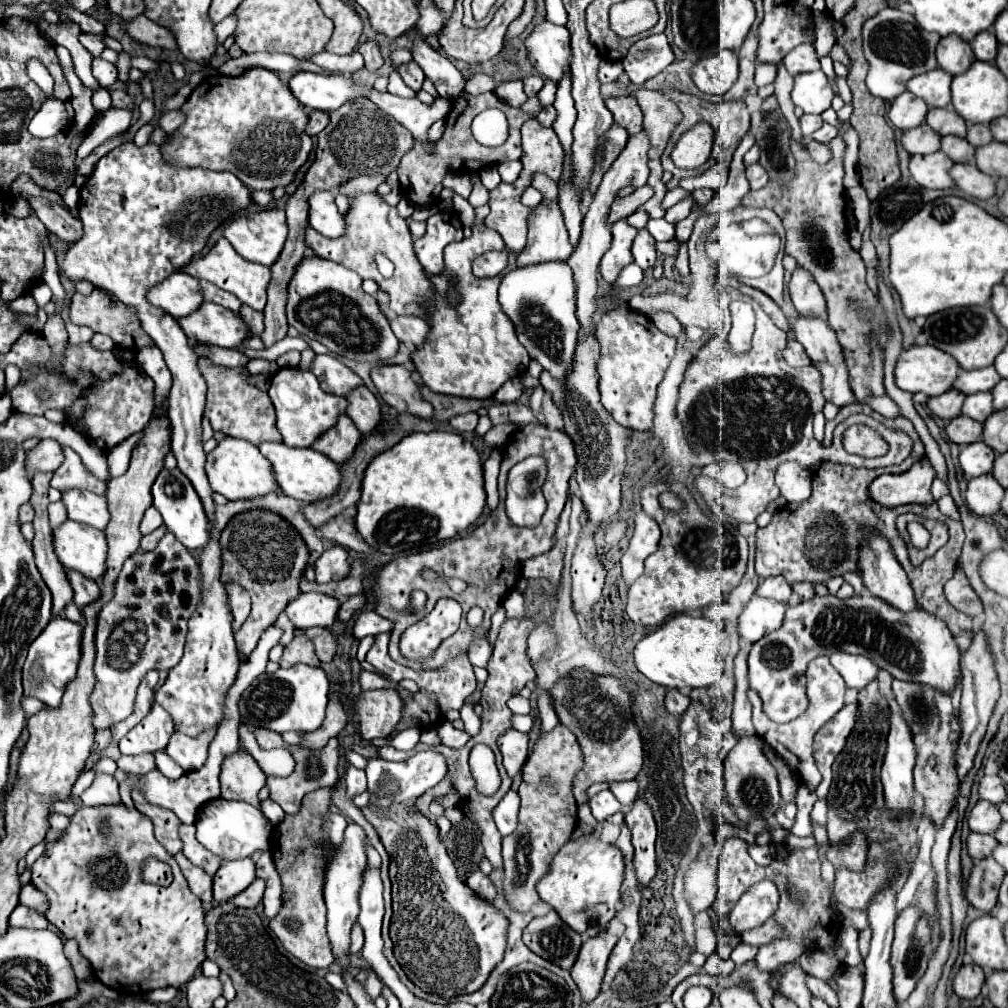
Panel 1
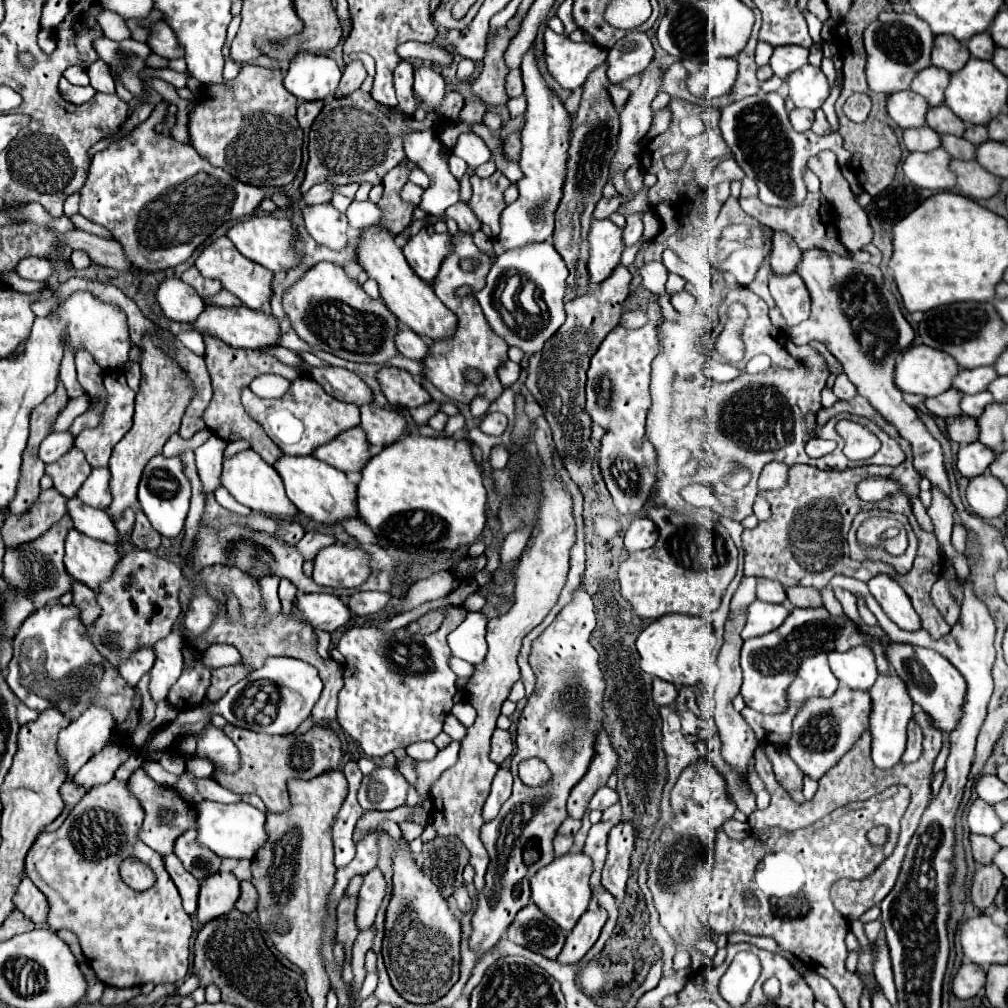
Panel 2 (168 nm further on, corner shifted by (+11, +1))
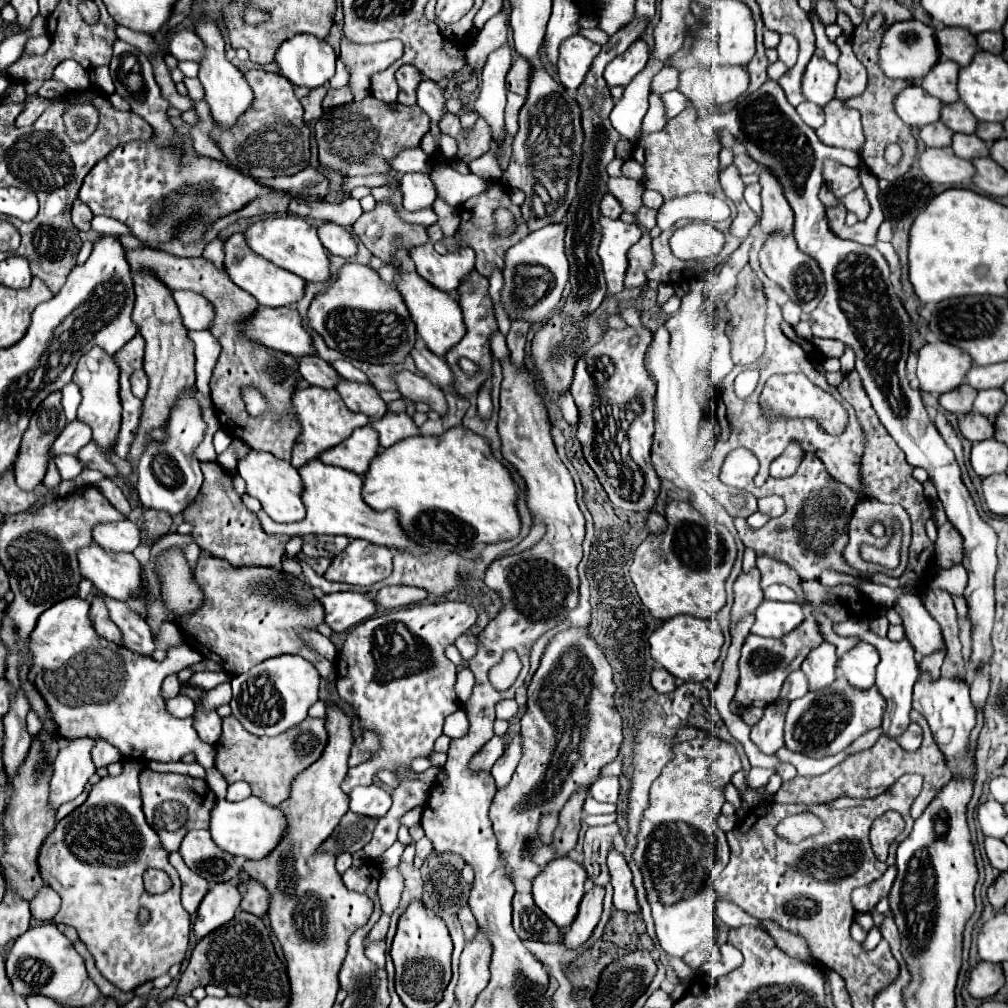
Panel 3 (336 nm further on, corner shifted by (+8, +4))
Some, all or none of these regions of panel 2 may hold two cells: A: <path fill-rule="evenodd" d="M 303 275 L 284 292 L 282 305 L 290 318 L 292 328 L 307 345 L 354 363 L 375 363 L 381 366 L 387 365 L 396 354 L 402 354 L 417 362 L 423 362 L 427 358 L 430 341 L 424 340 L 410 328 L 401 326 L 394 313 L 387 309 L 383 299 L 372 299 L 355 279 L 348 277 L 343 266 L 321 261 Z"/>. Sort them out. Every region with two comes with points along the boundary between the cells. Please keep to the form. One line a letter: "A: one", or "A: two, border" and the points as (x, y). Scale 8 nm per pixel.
A: two, border (401, 326), (394, 337), (394, 343), (399, 353)

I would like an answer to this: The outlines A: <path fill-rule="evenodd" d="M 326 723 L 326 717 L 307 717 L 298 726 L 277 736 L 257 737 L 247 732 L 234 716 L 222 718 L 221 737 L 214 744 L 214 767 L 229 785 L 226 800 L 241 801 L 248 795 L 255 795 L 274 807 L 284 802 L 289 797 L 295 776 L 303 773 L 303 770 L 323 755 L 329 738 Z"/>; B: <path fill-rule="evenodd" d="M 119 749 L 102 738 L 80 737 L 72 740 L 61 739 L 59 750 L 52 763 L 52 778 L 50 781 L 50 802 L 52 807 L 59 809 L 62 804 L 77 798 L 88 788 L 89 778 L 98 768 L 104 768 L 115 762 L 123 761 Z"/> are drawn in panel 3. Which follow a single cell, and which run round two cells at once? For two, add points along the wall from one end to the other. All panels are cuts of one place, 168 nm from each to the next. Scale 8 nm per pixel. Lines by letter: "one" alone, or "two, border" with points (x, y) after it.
A: two, border (229, 785), (235, 781), (244, 780), (250, 786), (252, 794)
B: two, border (96, 739), (90, 749), (91, 759), (96, 768)

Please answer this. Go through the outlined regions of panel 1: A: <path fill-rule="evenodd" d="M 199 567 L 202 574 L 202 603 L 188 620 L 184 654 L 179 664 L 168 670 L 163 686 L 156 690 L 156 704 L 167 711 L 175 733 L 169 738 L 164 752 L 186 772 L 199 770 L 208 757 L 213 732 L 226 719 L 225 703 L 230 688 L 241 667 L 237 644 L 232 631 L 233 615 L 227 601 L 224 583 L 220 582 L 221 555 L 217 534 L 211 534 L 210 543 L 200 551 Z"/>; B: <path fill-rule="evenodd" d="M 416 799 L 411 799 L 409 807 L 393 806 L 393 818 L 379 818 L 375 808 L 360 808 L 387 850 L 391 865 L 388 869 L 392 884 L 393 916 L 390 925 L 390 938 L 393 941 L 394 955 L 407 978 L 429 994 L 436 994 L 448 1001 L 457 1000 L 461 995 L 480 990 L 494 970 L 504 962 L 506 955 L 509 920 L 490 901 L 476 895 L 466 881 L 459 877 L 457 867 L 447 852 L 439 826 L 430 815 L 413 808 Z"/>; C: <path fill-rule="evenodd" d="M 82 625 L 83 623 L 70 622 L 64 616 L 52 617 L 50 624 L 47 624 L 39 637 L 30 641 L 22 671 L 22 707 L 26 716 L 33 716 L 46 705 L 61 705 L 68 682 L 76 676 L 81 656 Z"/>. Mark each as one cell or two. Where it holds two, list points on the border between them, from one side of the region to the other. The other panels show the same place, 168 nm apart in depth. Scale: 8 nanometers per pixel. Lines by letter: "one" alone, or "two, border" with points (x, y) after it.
A: two, border (175, 731), (189, 735), (192, 738), (205, 732), (210, 733)
B: one
C: two, border (23, 695), (31, 695), (46, 704)

